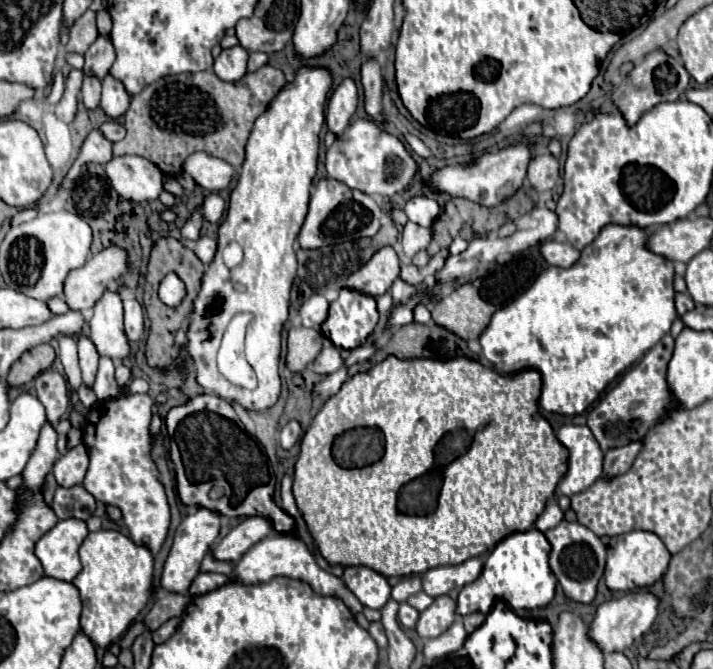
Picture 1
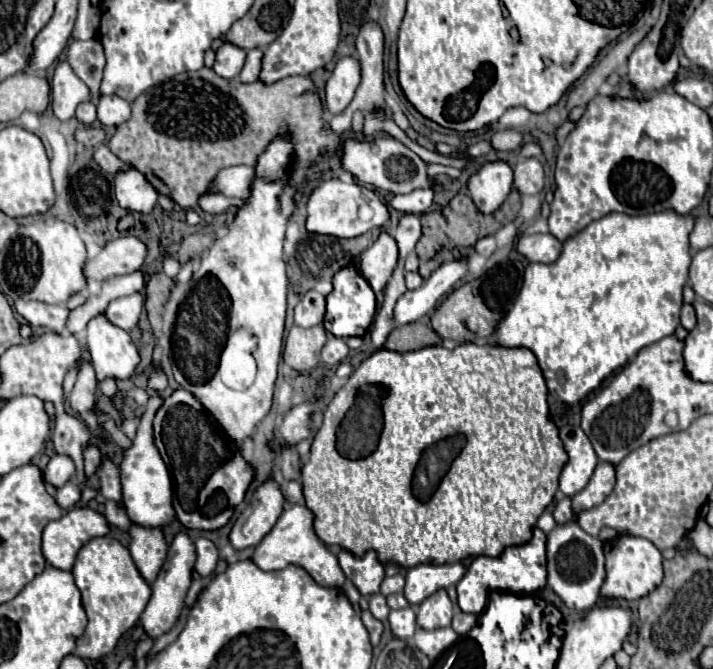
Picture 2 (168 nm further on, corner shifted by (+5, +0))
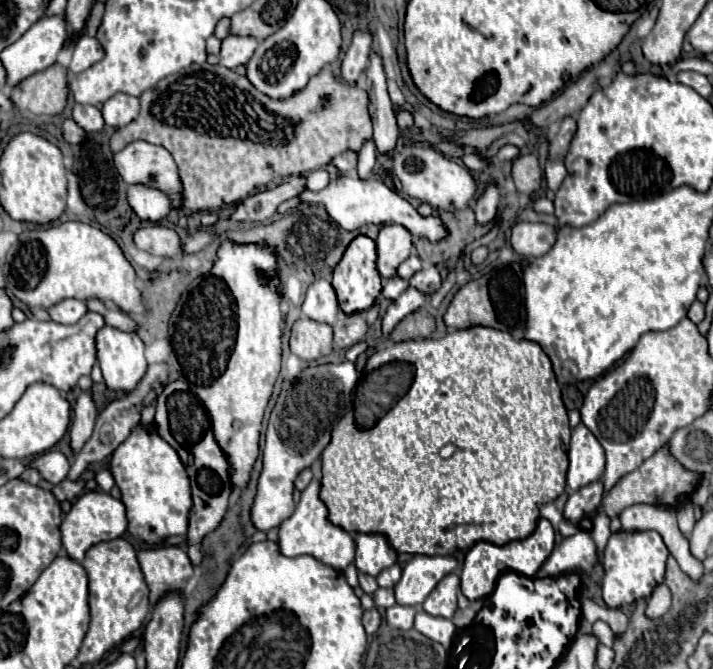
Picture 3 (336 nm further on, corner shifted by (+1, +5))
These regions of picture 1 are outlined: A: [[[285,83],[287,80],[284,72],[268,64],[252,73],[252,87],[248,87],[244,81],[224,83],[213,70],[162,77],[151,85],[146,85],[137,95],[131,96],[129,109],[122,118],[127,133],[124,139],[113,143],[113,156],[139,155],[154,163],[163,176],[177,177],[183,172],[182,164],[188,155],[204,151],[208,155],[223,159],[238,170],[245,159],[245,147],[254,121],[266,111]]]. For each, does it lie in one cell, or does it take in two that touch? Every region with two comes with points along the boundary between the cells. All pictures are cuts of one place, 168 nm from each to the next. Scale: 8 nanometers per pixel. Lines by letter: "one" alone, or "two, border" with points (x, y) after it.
A: one

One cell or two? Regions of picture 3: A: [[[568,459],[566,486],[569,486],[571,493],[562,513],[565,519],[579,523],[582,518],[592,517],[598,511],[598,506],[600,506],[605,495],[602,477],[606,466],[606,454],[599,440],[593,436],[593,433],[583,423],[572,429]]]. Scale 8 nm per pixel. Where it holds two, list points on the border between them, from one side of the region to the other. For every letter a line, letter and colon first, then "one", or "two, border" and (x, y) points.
A: two, border (601, 479), (592, 481), (571, 492)

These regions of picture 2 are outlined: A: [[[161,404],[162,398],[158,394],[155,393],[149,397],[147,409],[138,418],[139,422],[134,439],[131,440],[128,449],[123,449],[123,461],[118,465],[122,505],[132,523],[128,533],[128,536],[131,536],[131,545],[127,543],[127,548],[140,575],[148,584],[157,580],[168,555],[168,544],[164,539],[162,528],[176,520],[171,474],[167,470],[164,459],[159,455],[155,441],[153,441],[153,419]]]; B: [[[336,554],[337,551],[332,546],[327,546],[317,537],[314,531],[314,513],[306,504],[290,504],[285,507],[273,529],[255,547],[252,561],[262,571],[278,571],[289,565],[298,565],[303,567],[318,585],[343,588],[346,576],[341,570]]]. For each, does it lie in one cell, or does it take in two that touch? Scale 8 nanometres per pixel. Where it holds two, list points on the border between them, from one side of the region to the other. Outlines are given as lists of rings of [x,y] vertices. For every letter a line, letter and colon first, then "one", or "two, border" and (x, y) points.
A: two, border (132, 524), (138, 524), (146, 528), (157, 527), (161, 529)
B: one

